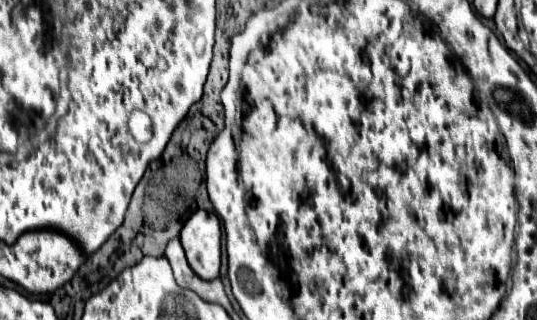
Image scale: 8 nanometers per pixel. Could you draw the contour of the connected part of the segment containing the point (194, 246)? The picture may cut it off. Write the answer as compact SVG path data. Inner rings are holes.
M195 211L181 229L181 245L189 267L205 281L219 275L221 223L215 213Z

